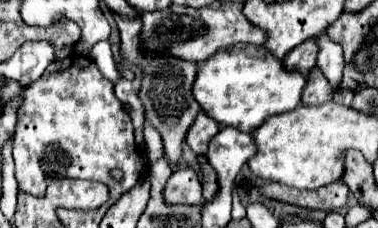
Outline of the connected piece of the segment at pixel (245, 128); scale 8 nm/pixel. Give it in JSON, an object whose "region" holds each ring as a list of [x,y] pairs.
{"region":[[[233,45],[213,53],[203,65],[197,65],[197,77],[193,83],[193,97],[201,111],[215,119],[219,127],[235,127],[243,133],[253,133],[267,117],[293,111],[301,105],[301,91],[305,77],[297,71],[287,71],[279,59],[275,59],[263,45]]]}

